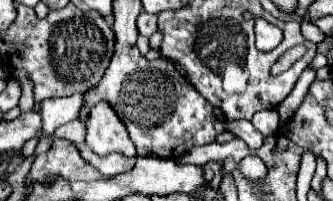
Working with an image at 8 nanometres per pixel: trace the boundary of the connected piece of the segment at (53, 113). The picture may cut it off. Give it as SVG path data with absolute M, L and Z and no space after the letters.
M75 94L75 96L69 96L69 98L43 100L39 104L43 134L49 137L54 134L59 126L75 120L79 116L81 104L83 104L83 94Z

